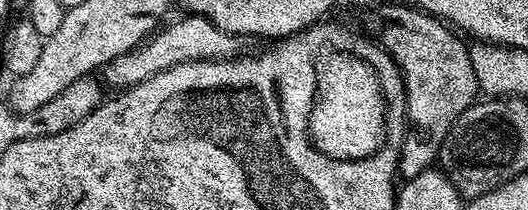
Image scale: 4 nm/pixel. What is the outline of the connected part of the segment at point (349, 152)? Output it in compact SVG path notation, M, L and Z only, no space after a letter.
M336 59L322 71L322 85L326 89L315 111L317 117L312 123L314 142L311 145L329 158L341 161L358 161L379 152L383 146L384 95L376 91L372 75L358 63Z

